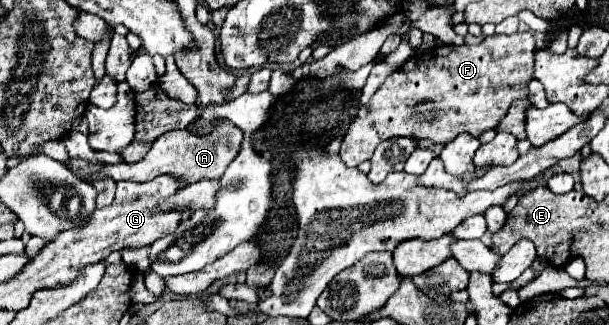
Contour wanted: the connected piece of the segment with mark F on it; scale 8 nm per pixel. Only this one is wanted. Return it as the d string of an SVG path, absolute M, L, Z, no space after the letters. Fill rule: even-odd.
M517 31L513 35L489 35L479 45L443 45L417 53L417 57L411 57L385 79L385 83L375 91L367 105L359 107L355 121L343 137L339 151L341 161L349 167L357 167L359 163L371 159L375 147L389 137L429 139L445 147L463 131L471 133L473 137L479 137L481 133L495 129L505 117L509 105L515 99L527 99L529 95L527 85L533 79L533 51L533 35Z

